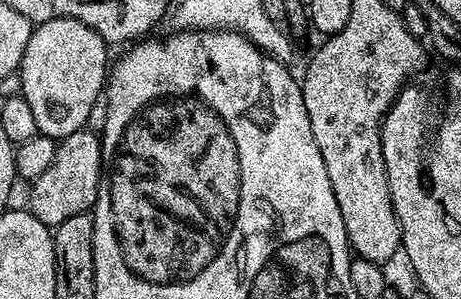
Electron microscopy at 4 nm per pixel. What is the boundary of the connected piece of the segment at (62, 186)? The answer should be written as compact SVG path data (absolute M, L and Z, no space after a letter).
M86 127L67 135L56 146L51 165L28 186L27 208L43 224L56 227L71 215L89 213L97 198L102 171L101 139L94 130Z

